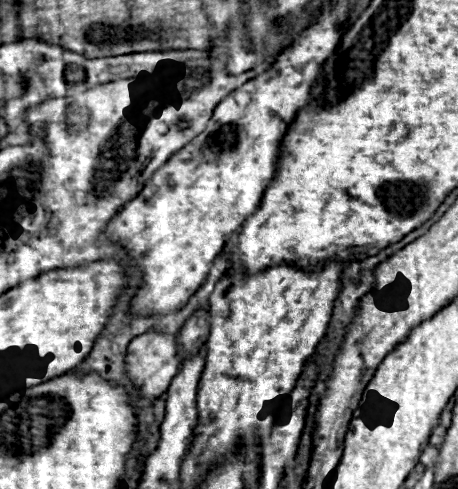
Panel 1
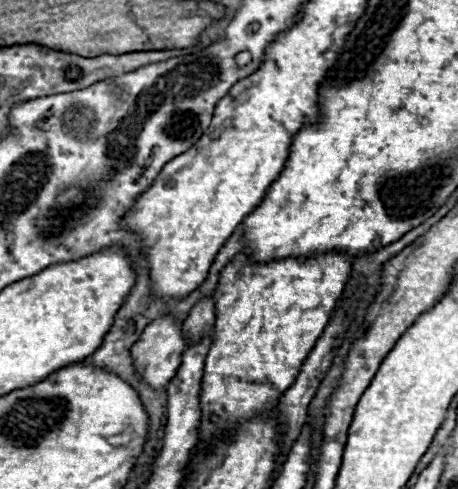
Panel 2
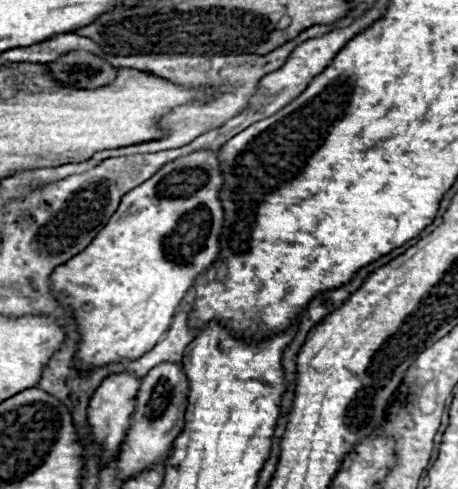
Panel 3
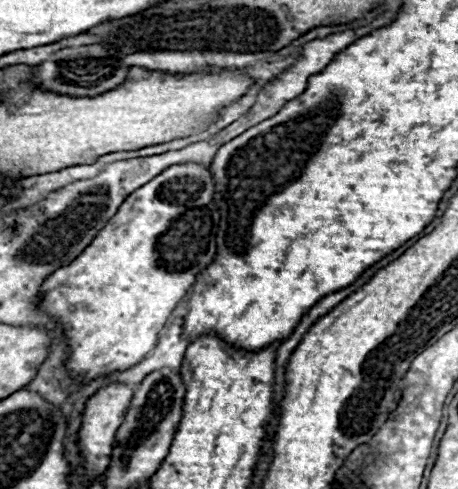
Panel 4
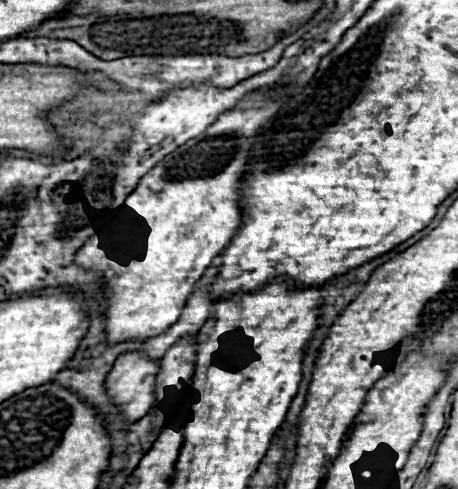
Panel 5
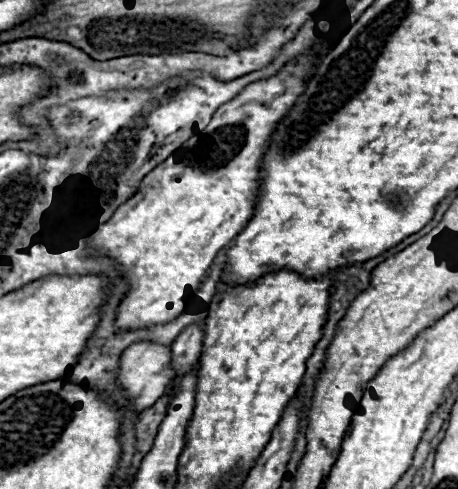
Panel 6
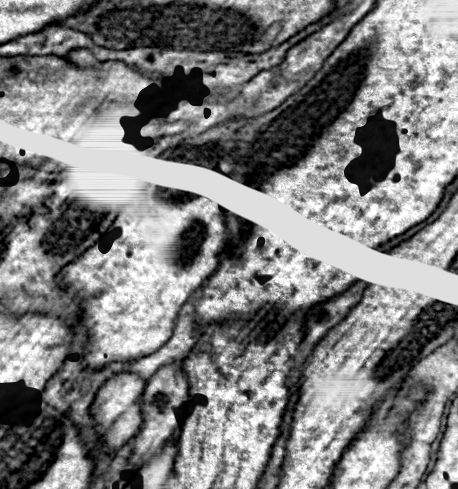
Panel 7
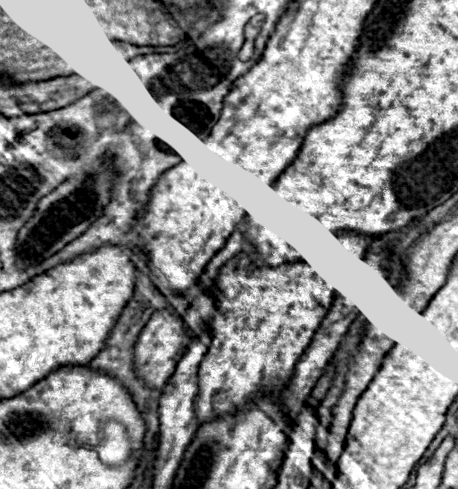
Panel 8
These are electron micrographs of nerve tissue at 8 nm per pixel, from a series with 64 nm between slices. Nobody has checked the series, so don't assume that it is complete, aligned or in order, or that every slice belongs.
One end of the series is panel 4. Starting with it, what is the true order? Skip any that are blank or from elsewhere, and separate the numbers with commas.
4, 3, 7, 5, 6, 1, 2, 8

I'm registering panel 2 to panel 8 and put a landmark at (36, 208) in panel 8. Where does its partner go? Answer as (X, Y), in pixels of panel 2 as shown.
(50, 193)

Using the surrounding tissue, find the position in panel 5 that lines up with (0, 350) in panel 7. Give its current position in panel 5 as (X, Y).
(3, 339)

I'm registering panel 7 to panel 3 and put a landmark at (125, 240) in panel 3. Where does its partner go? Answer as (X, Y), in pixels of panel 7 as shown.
(121, 251)

